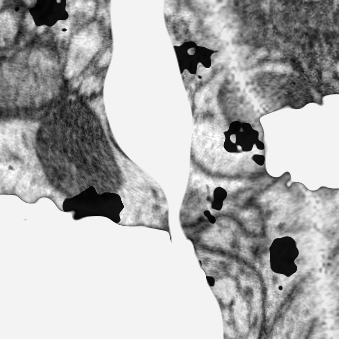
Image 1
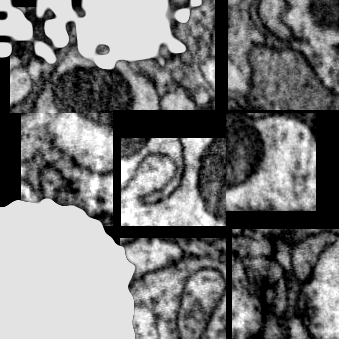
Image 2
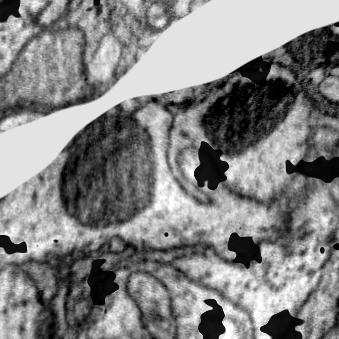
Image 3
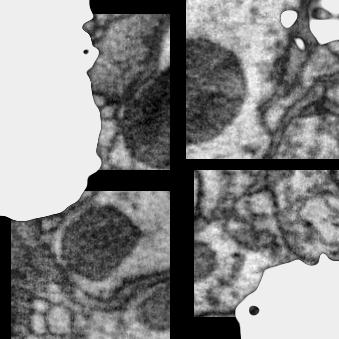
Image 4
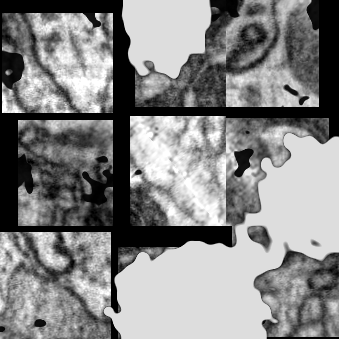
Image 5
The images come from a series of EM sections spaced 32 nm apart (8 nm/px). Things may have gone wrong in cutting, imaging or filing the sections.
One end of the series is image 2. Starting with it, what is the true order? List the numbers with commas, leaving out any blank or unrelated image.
2, 3, 5, 1, 4

